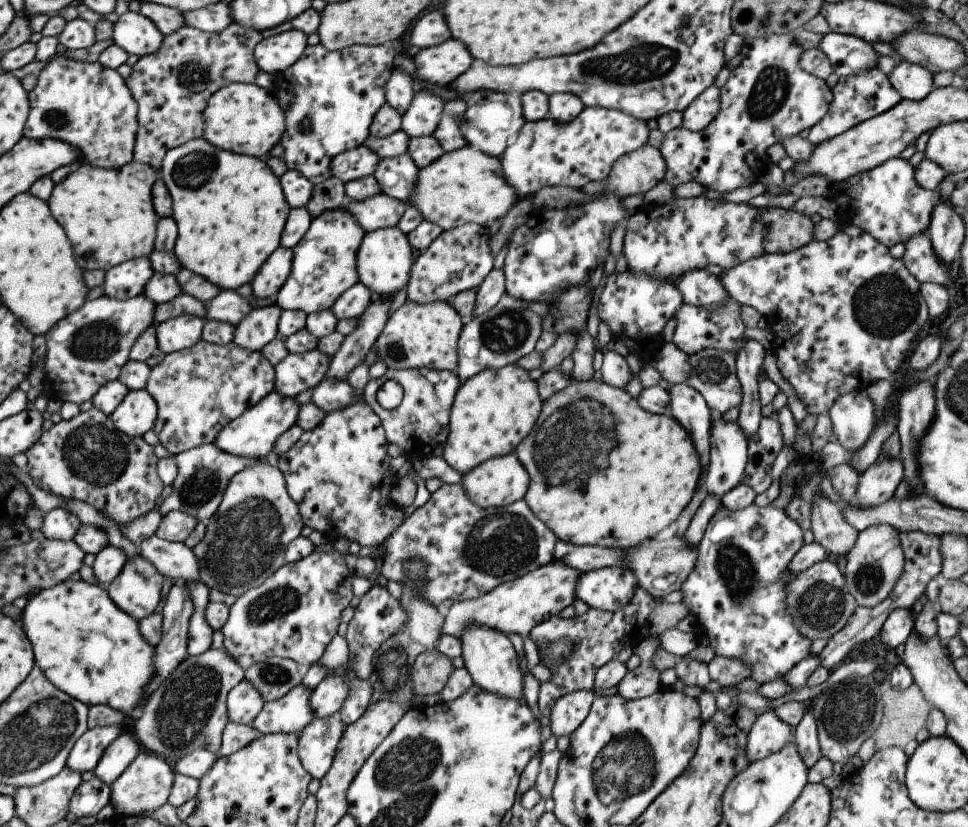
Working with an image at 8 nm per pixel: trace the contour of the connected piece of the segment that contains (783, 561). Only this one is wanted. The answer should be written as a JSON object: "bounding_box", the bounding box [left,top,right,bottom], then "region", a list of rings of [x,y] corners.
{"bounding_box":[680,505,811,685],"region":[[[749,505],[738,511],[721,506],[709,519],[703,536],[696,546],[697,558],[693,570],[680,586],[683,604],[694,614],[697,630],[694,635],[705,635],[715,655],[740,660],[748,668],[748,678],[761,685],[785,676],[802,658],[811,655],[809,644],[792,625],[785,610],[786,582],[793,578],[787,574],[789,559],[803,545],[803,531],[790,519],[784,509]]]}

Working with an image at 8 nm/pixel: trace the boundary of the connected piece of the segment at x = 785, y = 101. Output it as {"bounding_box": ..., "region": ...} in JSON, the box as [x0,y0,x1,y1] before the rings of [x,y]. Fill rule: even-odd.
{"bounding_box":[658,32,832,192],"region":[[[795,32],[768,34],[766,37],[745,39],[742,42],[739,64],[730,71],[722,87],[719,87],[720,107],[715,118],[700,131],[690,131],[677,127],[664,135],[658,146],[664,158],[666,169],[662,180],[675,187],[694,180],[697,184],[719,192],[729,192],[741,186],[747,186],[758,180],[760,171],[769,164],[768,146],[775,142],[782,143],[786,138],[795,136],[801,130],[810,129],[829,108],[832,92],[823,79],[805,72],[799,66],[800,54],[805,51],[796,43]]]}

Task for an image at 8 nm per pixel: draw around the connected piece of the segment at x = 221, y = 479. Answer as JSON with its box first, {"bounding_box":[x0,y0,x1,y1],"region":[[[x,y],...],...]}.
{"bounding_box":[157,443,264,522],"region":[[[213,443],[181,451],[174,455],[176,475],[170,484],[171,492],[157,505],[157,510],[162,515],[169,511],[181,511],[195,517],[197,521],[205,522],[217,510],[230,478],[245,467],[251,467],[261,460],[264,459],[235,456],[219,450]]]}

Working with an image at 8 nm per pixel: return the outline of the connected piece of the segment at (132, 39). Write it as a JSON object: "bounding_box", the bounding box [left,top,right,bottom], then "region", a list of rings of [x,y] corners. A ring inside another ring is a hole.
{"bounding_box":[111,11,164,57],"region":[[[127,11],[113,23],[111,41],[128,55],[144,57],[153,54],[162,43],[164,35],[146,16]]]}

